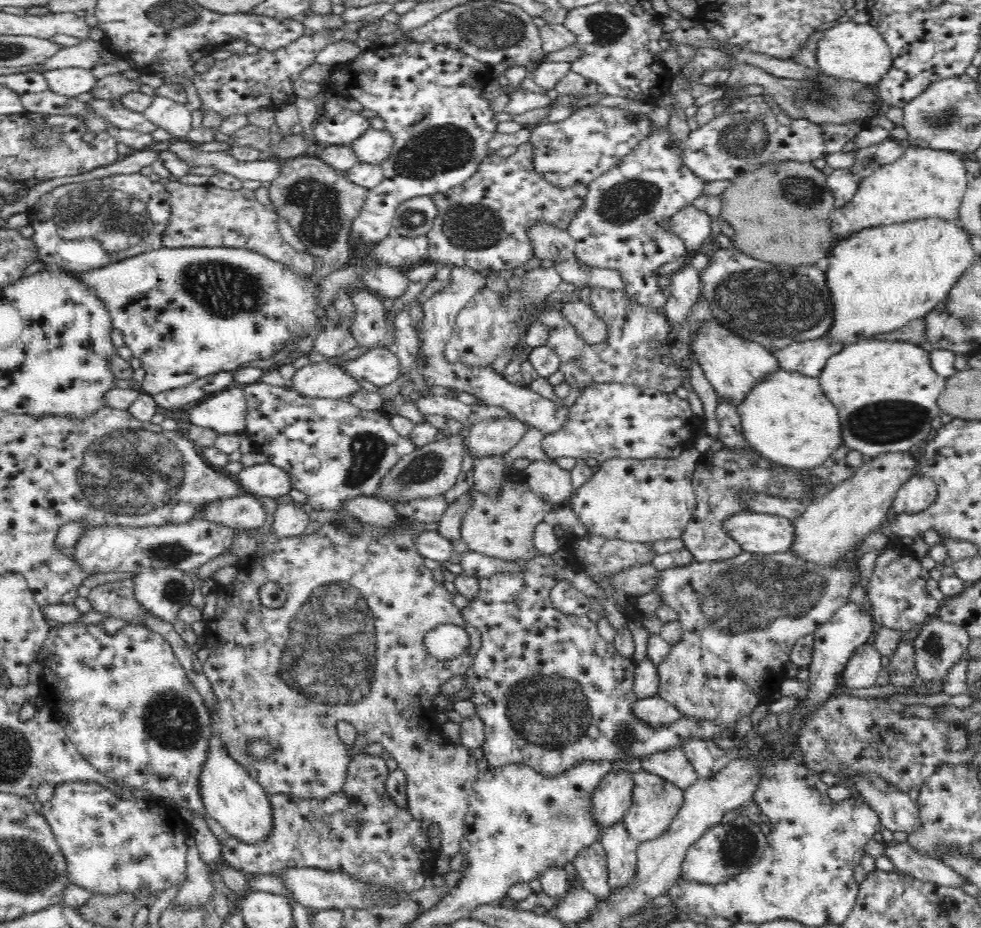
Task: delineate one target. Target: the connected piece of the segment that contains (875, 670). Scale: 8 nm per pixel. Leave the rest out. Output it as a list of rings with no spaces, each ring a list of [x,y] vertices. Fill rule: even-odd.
[[[863,644],[857,648],[846,670],[842,672],[842,687],[861,689],[875,686],[881,669],[881,655],[878,649],[874,644]]]

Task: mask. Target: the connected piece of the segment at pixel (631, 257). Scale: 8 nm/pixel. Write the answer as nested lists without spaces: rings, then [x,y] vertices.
[[[657,128],[613,171],[588,186],[586,204],[567,228],[575,241],[575,260],[588,266],[617,270],[624,281],[624,299],[659,316],[667,316],[667,295],[658,287],[654,271],[689,253],[682,240],[667,232],[662,224],[672,213],[702,195],[704,184],[682,163],[680,149],[668,145],[668,130]]]

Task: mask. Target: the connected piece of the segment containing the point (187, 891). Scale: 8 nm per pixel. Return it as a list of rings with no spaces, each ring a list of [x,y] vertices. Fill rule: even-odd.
[[[197,846],[187,847],[186,860],[186,880],[178,889],[173,902],[186,905],[206,904],[215,891],[209,878],[209,866],[199,854]]]

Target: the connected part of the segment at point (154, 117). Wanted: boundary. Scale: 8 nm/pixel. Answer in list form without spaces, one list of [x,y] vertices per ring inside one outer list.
[[[164,96],[151,97],[150,104],[142,110],[142,118],[155,128],[166,130],[174,139],[184,139],[192,128],[192,114],[185,104]]]

